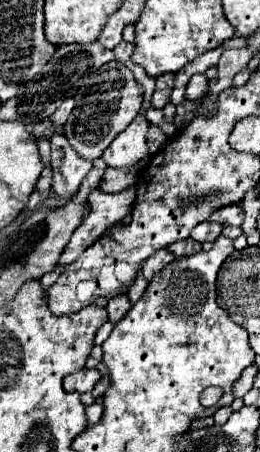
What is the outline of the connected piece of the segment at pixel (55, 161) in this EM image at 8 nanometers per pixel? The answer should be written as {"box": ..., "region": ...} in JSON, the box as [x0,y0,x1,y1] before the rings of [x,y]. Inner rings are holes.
{"box":[51,134,91,196],"region":[[[63,134],[51,136],[51,166],[53,166],[53,190],[59,196],[75,196],[81,180],[91,170],[91,162],[81,158],[67,142]]]}

